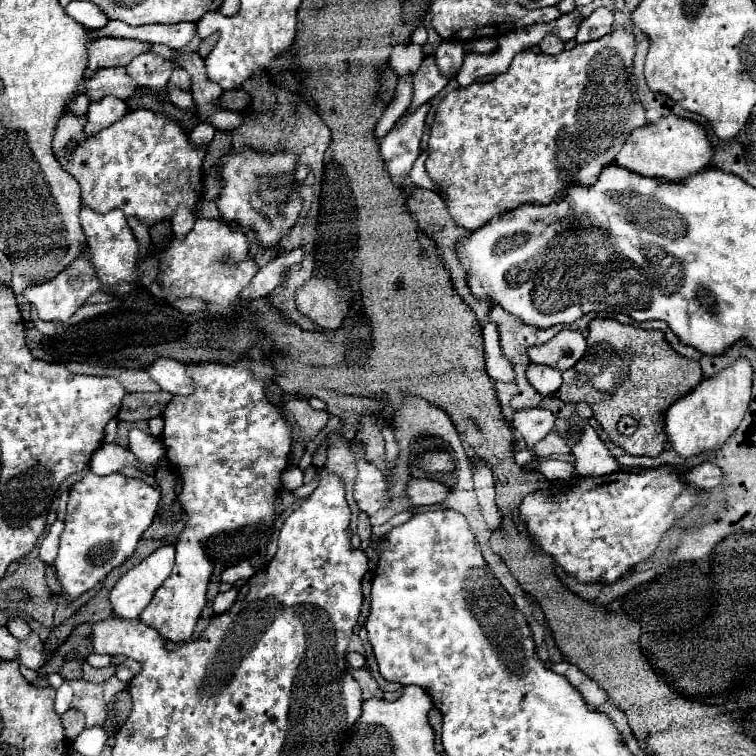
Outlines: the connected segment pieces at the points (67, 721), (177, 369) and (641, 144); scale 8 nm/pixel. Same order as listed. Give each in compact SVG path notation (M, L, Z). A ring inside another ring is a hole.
M69 708L61 716L61 720L63 720L63 726L65 726L65 732L67 732L67 738L69 740L73 740L85 728L85 716L77 708Z
M157 358L145 368L145 372L165 392L171 392L171 394L191 394L193 392L193 382L185 374L185 366L177 360Z
M671 114L631 132L625 146L619 150L615 162L643 176L681 182L709 168L713 154L715 154L715 148L711 146L707 130L701 124ZM633 152L643 152L647 154L647 158L633 158Z

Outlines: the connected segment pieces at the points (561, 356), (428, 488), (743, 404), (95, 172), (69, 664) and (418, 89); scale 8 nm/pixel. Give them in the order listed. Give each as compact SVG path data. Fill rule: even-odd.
M561 330L543 346L527 350L529 360L535 364L549 364L559 370L573 368L577 360L585 354L585 338L579 330Z
M427 478L409 480L405 492L407 492L407 498L411 500L411 506L417 506L417 508L435 506L439 504L439 500L443 500L443 496L449 496L449 488L445 484L427 480Z
M737 358L731 366L715 372L713 376L703 376L703 380L691 392L687 392L687 396L675 400L675 404L671 404L671 408L665 412L665 432L673 448L685 458L721 448L747 412L751 402L751 378L753 368L749 360Z
M133 110L131 114L123 116L113 126L101 130L97 136L85 138L83 126L87 118L75 116L73 112L67 112L55 132L55 154L63 162L63 166L77 178L81 186L81 200L83 204L91 206L97 212L109 212L111 208L123 210L125 216L137 216L149 224L155 224L163 218L171 218L173 210L179 204L195 208L201 200L201 162L205 158L205 146L193 146L189 142L189 136L179 128L177 122L169 120L163 114L155 114L151 110ZM69 140L77 142L77 148L73 154L65 152L65 144Z
M79 624L71 632L71 636L57 648L55 656L51 658L51 662L43 666L43 670L47 674L59 672L63 680L79 680L83 676L81 666L87 660L87 656L93 652L89 638L91 638L91 626Z
M425 56L421 68L413 74L413 100L411 100L411 106L405 110L403 116L409 116L413 110L417 110L427 100L431 100L447 82L449 80L445 76L441 76L441 72L435 64L435 58Z

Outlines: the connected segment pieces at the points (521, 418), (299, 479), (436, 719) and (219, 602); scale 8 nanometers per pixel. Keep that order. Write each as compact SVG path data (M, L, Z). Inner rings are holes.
M543 408L515 410L513 428L523 436L529 448L533 448L541 438L545 438L555 426L555 416Z
M289 466L283 472L283 488L285 490L293 490L293 488L299 488L301 484L303 484L303 472L301 472L301 468Z
M431 708L429 714L429 724L435 730L435 750L441 754L443 752L443 744L441 744L441 714L437 708Z
M231 590L229 594L219 594L219 596L213 600L213 610L215 610L215 614L223 614L225 610L229 610L229 608L233 606L233 602L235 602L233 590Z

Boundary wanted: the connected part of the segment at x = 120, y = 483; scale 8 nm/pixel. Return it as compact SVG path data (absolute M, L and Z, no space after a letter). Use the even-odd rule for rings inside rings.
M87 474L79 482L71 486L69 502L67 502L67 516L65 516L65 530L61 534L59 554L55 558L55 572L57 578L63 584L63 596L77 598L79 594L91 590L97 582L101 582L113 568L121 566L135 550L137 542L141 540L141 534L149 528L149 524L155 518L157 506L159 506L161 492L157 488L151 488L139 478L127 478L123 474L109 474L109 476L97 476Z

